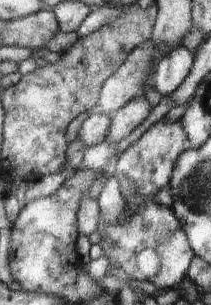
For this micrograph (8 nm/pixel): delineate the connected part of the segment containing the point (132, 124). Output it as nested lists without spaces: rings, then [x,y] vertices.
[[[145,96],[129,100],[111,118],[109,133],[105,140],[118,143],[123,137],[132,134],[148,118],[152,110]]]

